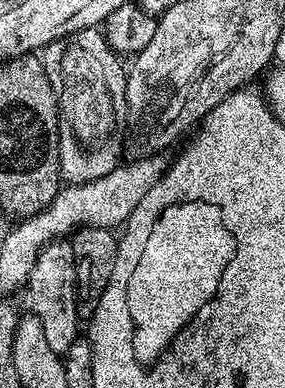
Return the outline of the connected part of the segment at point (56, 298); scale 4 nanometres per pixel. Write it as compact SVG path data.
M57 238L48 242L38 253L34 267L30 269L27 282L29 289L29 307L32 314L39 317L43 325L43 334L47 336L51 349L55 353L64 356L67 349L79 338L77 323L77 278L73 268L73 245L64 238Z

